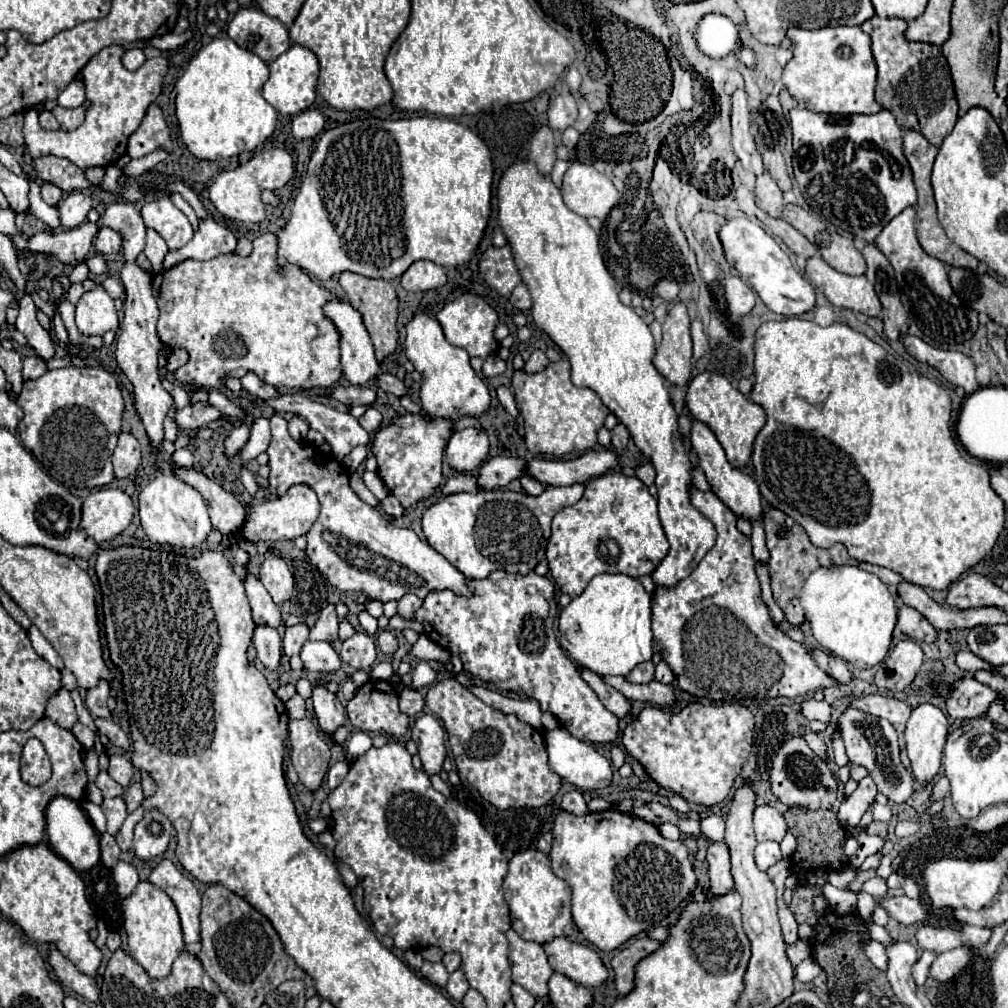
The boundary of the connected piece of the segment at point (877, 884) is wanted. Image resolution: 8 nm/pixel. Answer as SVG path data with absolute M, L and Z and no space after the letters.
M874 877L874 879L866 881L862 889L864 889L866 893L874 895L874 897L882 897L882 895L886 895L886 893L888 893L888 885L886 885L886 879L882 879L882 877Z

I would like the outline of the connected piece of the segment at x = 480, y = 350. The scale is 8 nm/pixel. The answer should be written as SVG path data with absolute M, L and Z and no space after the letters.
M472 293L460 295L458 299L446 303L434 315L434 319L440 323L446 339L456 347L464 347L470 357L486 359L490 353L494 353L498 349L498 343L494 339L494 327L498 325L498 313L478 295L472 295Z

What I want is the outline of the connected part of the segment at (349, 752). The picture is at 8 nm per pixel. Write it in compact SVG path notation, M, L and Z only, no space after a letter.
M356 731L356 733L350 735L350 739L346 743L346 757L350 761L354 761L360 755L364 755L370 747L372 747L372 737L368 733L364 733L364 731Z

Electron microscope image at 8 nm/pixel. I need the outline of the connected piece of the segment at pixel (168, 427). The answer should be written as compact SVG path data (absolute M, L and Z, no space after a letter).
M172 409L170 413L168 413L168 417L166 417L166 421L164 421L164 437L166 437L166 441L176 441L176 437L178 437L178 429L176 429L176 423L174 423L174 411L176 409Z

